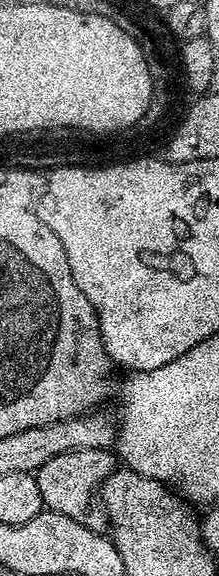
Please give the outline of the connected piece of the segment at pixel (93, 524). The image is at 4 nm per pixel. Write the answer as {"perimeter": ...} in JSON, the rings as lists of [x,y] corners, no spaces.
{"perimeter":[[[73,449],[64,455],[56,455],[56,459],[48,459],[48,463],[36,471],[43,506],[61,517],[77,519],[93,533],[105,534],[108,529],[105,512],[90,513],[90,500],[93,497],[95,500],[96,490],[115,468],[116,457],[110,449]]]}

